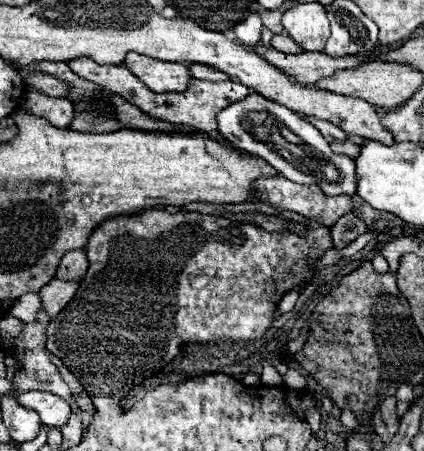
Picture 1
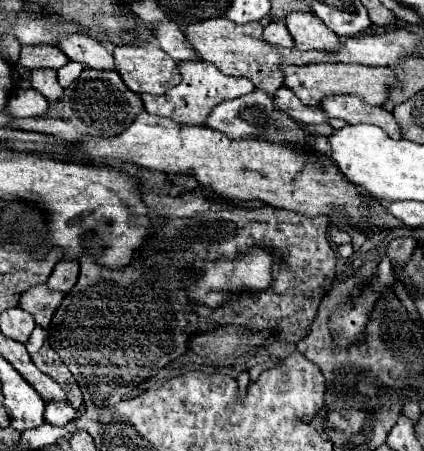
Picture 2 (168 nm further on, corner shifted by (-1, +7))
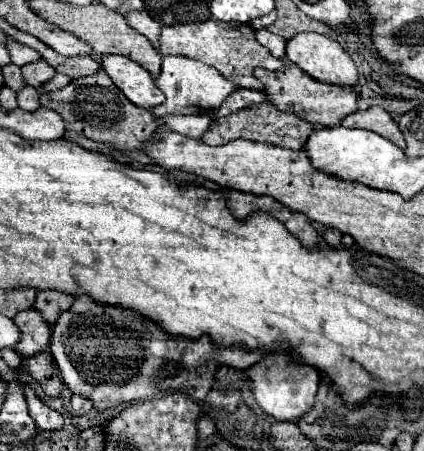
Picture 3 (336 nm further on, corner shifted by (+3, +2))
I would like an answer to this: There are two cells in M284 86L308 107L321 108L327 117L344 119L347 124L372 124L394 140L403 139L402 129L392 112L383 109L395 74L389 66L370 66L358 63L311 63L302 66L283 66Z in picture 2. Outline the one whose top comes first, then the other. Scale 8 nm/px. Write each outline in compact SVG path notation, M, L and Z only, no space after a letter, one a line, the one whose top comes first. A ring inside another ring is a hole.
M311 63L302 66L283 66L284 86L308 107L321 108L323 98L335 95L357 96L364 103L372 106L383 106L388 99L395 74L389 66L370 66L358 63Z
M335 95L323 98L321 109L327 117L344 119L347 124L376 125L391 139L403 139L401 126L392 112L383 109L383 106L368 105L357 96Z

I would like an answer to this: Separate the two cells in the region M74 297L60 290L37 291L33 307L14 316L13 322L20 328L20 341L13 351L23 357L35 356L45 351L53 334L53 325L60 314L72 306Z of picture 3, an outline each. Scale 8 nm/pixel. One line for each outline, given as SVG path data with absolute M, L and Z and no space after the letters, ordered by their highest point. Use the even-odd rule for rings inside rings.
M40 290L37 291L33 307L40 311L44 320L50 325L56 323L60 314L72 306L74 297L67 292L60 290Z
M35 307L16 314L13 322L22 331L20 341L13 346L13 351L20 353L23 357L29 357L47 349L53 334L53 327L44 320Z

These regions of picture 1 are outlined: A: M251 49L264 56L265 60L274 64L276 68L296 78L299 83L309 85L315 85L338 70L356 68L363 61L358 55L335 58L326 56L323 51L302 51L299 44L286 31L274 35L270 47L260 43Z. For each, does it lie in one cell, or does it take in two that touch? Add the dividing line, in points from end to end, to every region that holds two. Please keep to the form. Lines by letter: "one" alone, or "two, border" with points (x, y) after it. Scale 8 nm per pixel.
A: two, border (270, 47), (274, 47), (284, 53), (293, 54), (301, 52)

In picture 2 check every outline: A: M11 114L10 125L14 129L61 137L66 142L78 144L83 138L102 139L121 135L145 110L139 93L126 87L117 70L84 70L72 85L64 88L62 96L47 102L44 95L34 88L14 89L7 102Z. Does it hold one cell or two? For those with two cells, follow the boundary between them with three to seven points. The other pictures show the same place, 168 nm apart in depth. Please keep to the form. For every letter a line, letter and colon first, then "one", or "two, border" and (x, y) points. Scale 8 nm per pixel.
A: two, border (48, 103), (45, 111), (39, 115), (12, 117)

